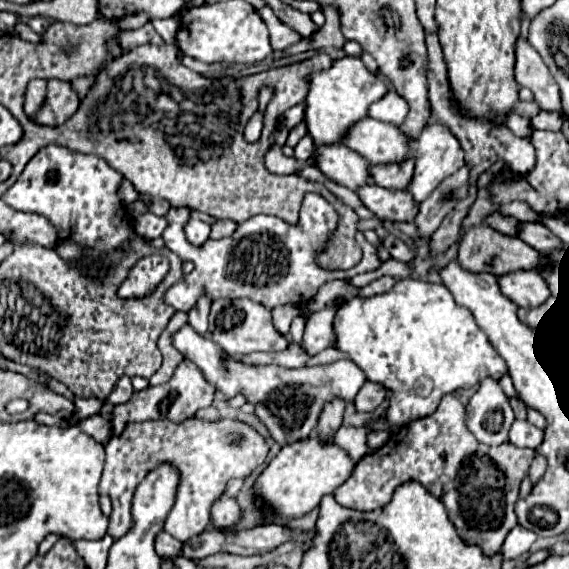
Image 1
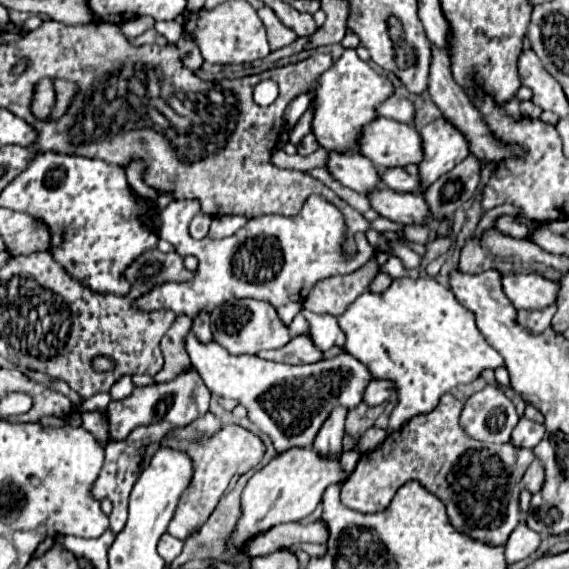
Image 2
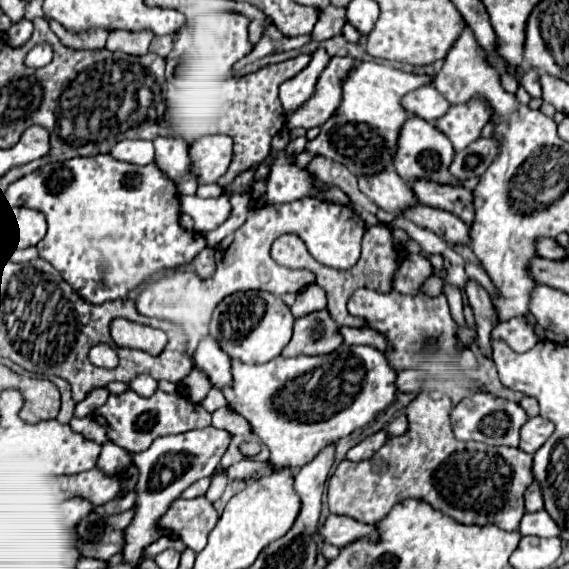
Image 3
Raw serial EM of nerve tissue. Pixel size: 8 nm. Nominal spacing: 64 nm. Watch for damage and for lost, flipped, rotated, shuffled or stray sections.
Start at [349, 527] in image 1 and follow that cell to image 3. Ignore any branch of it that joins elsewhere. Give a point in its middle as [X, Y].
[424, 559]

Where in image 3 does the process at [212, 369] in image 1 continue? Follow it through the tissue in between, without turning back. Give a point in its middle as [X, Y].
[298, 405]

